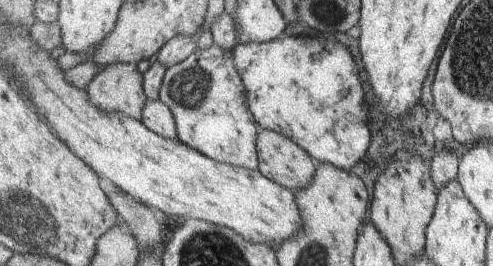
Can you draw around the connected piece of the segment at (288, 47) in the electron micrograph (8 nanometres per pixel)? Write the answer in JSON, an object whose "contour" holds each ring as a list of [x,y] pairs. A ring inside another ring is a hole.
{"contour":[[[282,35],[264,43],[241,41],[234,47],[237,68],[247,87],[248,105],[260,127],[283,133],[318,163],[334,164],[350,172],[366,157],[372,143],[366,89],[354,73],[356,61],[350,51],[338,43],[336,53],[326,55],[326,49],[314,47],[310,39]]]}

